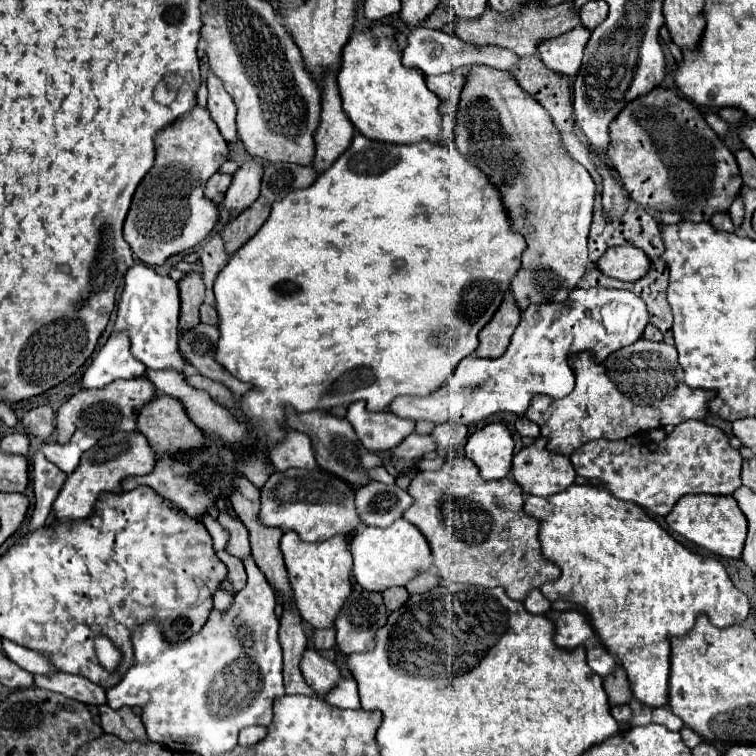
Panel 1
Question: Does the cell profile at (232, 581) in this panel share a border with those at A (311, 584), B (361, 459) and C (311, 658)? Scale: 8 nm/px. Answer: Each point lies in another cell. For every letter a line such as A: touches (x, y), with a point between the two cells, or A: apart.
A: apart
B: apart
C: apart

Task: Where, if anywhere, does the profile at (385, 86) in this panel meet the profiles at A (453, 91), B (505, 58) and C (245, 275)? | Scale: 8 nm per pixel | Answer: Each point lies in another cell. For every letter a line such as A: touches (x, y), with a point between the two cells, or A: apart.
A: touches (437, 96)
B: touches (402, 56)
C: touches (399, 143)

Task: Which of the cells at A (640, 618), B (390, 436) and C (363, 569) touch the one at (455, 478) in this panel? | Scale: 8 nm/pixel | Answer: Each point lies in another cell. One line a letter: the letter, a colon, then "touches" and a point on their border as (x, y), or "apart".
A: touches (540, 544)
B: apart
C: touches (420, 531)

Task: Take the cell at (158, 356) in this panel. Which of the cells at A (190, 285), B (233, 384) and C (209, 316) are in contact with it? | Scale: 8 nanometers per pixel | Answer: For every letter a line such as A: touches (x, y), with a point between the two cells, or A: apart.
A: touches (179, 307)
B: touches (179, 350)
C: apart

